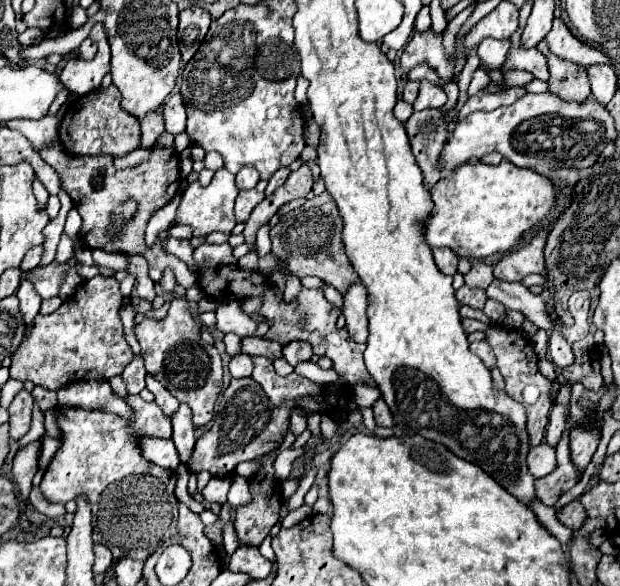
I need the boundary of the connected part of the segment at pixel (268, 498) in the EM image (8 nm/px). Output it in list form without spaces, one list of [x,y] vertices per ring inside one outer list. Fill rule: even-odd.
[[[276,452],[264,458],[264,472],[256,474],[252,484],[252,504],[240,506],[234,514],[234,528],[238,532],[240,544],[254,544],[260,542],[270,534],[270,528],[278,522],[280,502],[282,502],[282,486],[274,478],[272,462]]]

